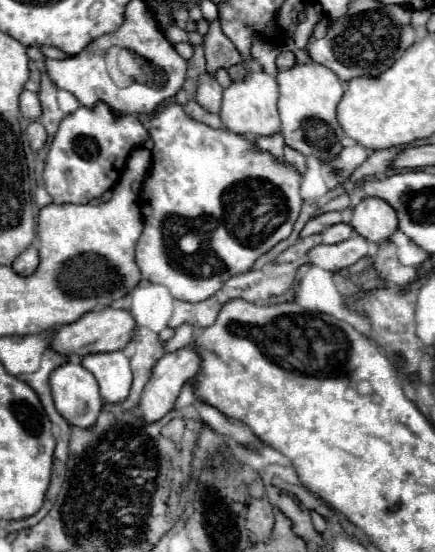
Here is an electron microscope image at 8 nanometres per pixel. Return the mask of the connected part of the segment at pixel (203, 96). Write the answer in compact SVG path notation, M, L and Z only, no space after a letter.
M204 72L202 76L198 76L198 90L196 90L196 100L200 106L204 106L210 112L220 112L220 104L222 104L222 92L224 88L218 84L218 80L214 78L214 74Z

